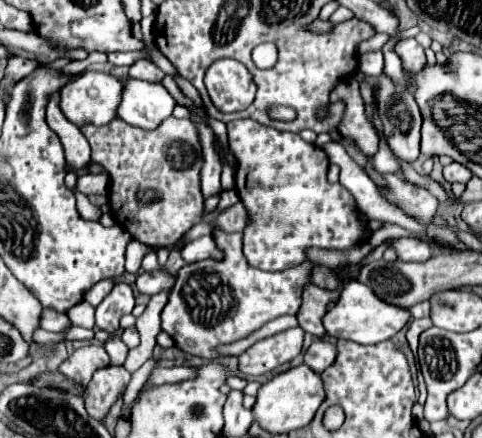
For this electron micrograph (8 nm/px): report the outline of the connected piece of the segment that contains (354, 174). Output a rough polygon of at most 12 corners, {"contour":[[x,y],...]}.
{"contour":[[337,141],[323,145],[339,165],[339,183],[357,209],[375,221],[423,233],[425,227],[389,205],[369,175]]}

